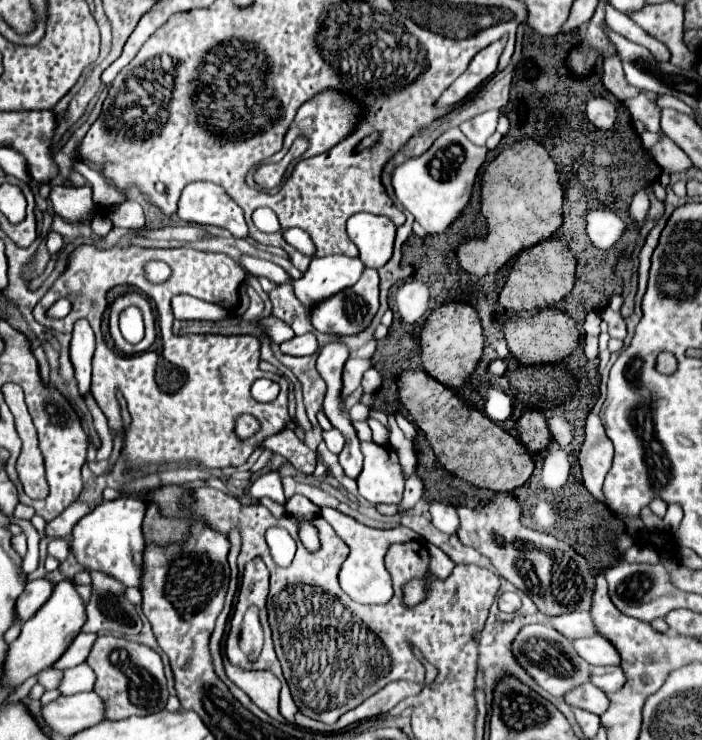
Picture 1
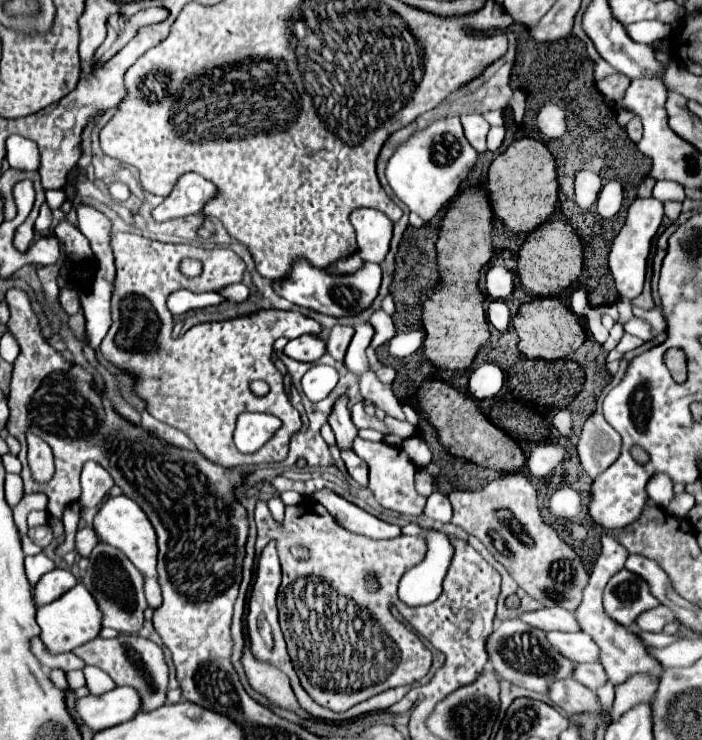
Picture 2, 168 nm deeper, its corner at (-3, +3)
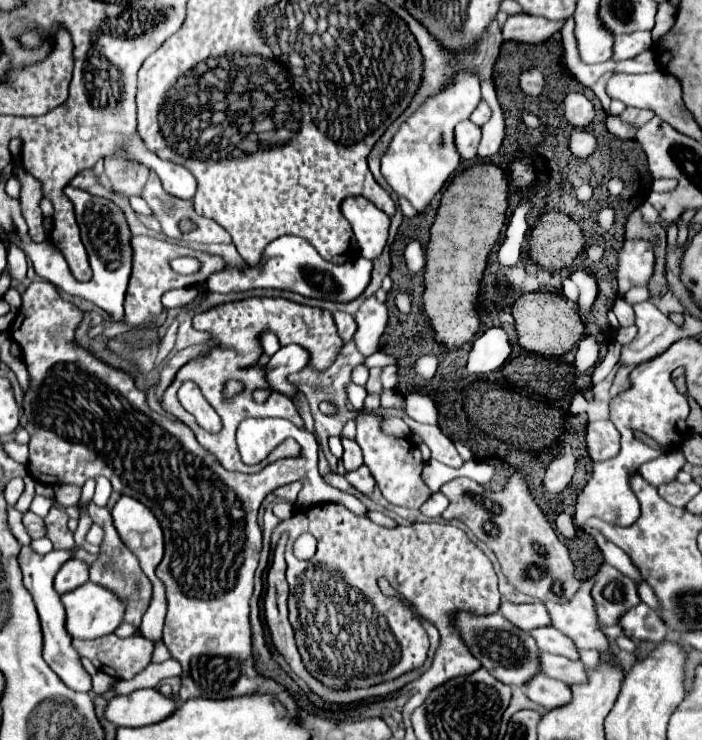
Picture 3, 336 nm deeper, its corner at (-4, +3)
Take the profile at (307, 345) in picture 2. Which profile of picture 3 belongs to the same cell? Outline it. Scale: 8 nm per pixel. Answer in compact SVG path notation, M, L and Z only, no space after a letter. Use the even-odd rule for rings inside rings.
M288 345L288 347L282 347L280 351L276 351L264 373L266 373L266 381L268 381L268 387L270 391L276 391L276 393L282 393L284 397L292 397L288 393L296 393L296 385L292 385L290 381L284 381L290 373L296 373L300 369L304 369L308 365L308 353L300 347L300 345Z

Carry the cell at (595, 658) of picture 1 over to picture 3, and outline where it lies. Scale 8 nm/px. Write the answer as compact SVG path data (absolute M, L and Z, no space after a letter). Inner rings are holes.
M538 627L538 629L532 629L530 635L536 639L536 645L540 651L578 659L578 649L574 649L574 643L564 633L558 633L554 627Z

